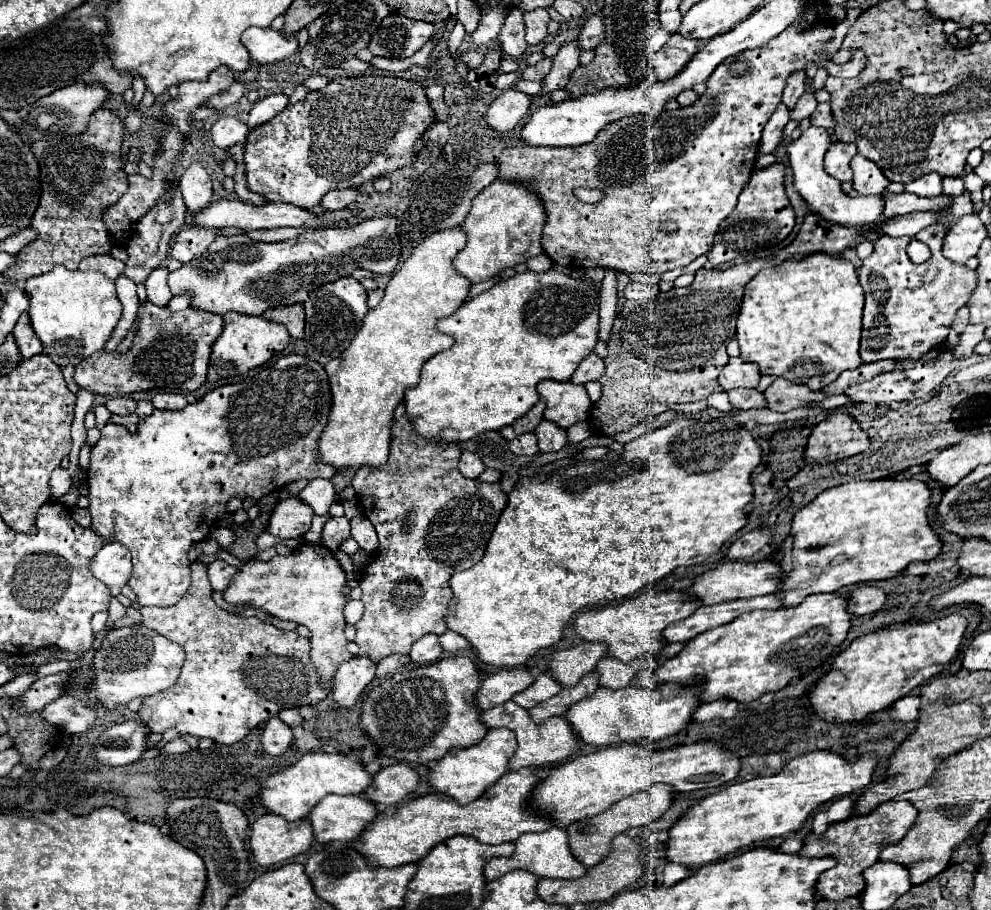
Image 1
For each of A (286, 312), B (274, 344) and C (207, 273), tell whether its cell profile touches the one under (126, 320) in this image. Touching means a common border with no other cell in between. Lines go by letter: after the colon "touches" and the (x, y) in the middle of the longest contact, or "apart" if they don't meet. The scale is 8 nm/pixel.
A: apart
B: apart
C: apart

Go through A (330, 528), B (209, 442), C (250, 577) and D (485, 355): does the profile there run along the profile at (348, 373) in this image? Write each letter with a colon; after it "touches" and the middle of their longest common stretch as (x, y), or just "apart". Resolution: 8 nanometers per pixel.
A: apart
B: touches (326, 423)
C: apart
D: touches (438, 352)

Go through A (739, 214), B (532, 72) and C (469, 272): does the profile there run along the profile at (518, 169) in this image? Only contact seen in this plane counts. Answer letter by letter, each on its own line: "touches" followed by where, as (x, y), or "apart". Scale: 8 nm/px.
A: touches (730, 212)
B: apart
C: touches (538, 199)

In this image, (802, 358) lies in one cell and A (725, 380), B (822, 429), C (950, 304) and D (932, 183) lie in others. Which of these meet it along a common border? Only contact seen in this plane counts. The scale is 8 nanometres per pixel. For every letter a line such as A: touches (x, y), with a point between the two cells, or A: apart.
A: touches (752, 362)
B: apart
C: touches (861, 315)
D: apart

